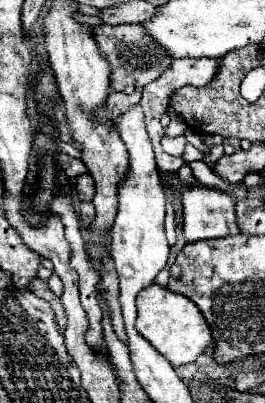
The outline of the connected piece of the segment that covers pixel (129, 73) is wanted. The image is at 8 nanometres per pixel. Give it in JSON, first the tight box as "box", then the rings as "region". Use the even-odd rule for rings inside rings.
{"box":[93,25,173,91],"region":[[[99,25],[93,35],[99,49],[111,63],[111,73],[121,73],[121,87],[113,87],[115,91],[123,91],[127,85],[145,87],[147,83],[159,79],[161,71],[167,71],[173,63],[165,51],[157,51],[157,47],[153,47],[153,39],[145,35],[145,27],[141,25]]]}

